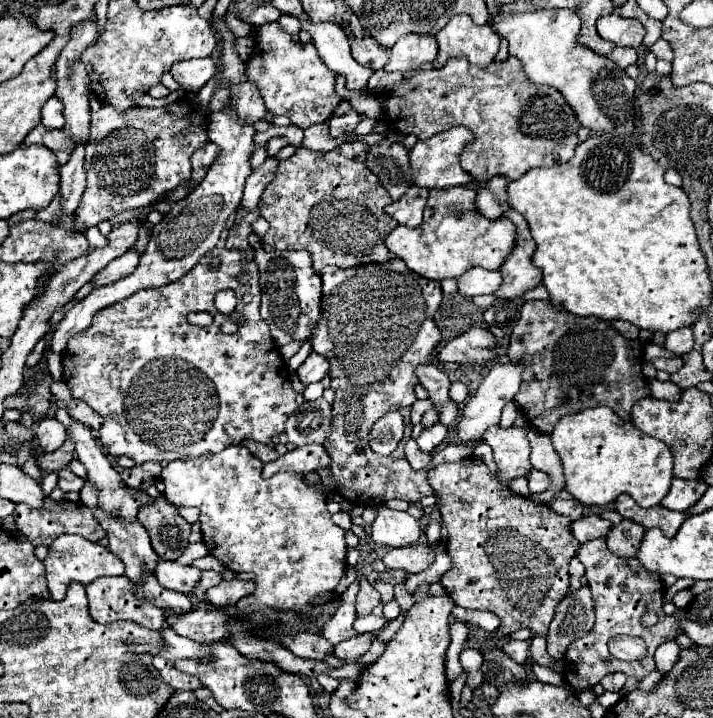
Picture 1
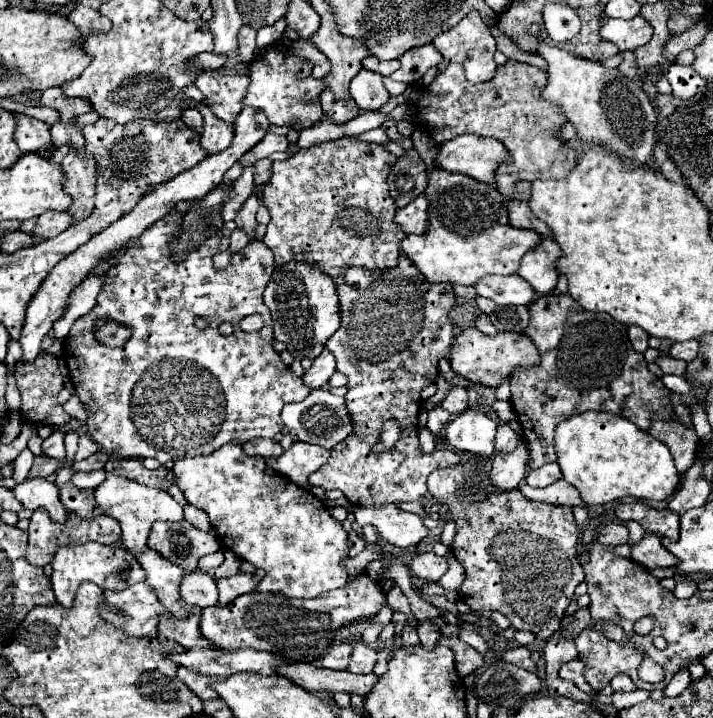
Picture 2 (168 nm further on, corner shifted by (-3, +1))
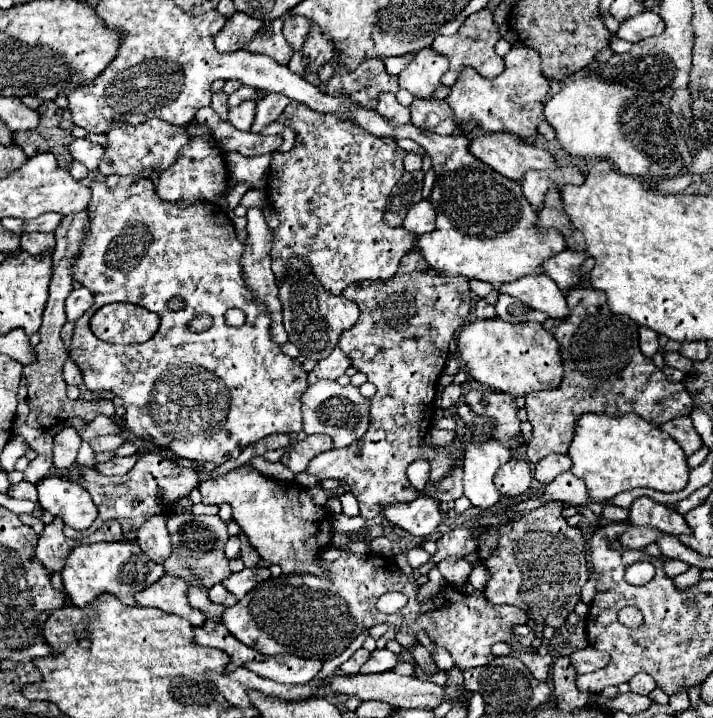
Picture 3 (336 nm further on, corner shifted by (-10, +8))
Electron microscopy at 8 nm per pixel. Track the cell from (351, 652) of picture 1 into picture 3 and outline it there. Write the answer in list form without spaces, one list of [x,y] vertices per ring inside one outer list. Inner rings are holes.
[[[374,650],[368,664],[364,664],[364,668],[360,670],[362,674],[378,674],[378,672],[390,672],[396,668],[398,664],[398,656],[392,654],[390,650]]]

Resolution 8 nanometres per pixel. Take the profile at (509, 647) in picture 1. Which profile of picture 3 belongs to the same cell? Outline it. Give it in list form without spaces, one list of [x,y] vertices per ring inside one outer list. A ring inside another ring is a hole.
[[[522,652],[518,658],[528,666],[528,670],[532,672],[532,676],[536,680],[540,680],[540,682],[548,680],[548,672],[550,672],[550,666],[552,666],[552,656],[549,654],[540,656],[536,652]]]

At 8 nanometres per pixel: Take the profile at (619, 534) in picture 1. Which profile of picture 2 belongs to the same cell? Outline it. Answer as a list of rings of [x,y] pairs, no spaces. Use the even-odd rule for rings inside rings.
[[[645,533],[639,543],[631,545],[631,559],[647,569],[673,565],[673,555],[661,547],[661,539],[655,533]]]

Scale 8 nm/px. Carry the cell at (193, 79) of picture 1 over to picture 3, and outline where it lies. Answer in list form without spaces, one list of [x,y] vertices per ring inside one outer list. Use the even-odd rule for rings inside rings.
[[[234,12],[232,18],[226,20],[224,28],[214,36],[214,44],[218,52],[234,52],[244,48],[244,44],[248,44],[248,40],[252,40],[252,36],[258,32],[258,28],[262,28],[262,22],[242,14],[242,12]]]

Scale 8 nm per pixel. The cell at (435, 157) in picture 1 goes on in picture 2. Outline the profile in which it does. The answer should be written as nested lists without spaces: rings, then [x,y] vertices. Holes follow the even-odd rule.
[[[473,133],[439,143],[437,157],[433,159],[435,169],[463,173],[489,185],[495,183],[495,167],[499,167],[503,161],[509,161],[509,153],[501,141],[493,137],[477,137]]]

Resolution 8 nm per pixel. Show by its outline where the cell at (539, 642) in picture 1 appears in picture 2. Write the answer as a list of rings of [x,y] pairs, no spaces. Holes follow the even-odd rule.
[[[575,659],[575,661],[571,661],[571,663],[561,665],[561,669],[559,669],[559,677],[569,679],[569,681],[575,681],[577,685],[581,685],[581,689],[583,689],[589,697],[595,697],[593,689],[591,689],[591,687],[587,685],[587,681],[583,679],[583,665],[579,663],[579,659]]]

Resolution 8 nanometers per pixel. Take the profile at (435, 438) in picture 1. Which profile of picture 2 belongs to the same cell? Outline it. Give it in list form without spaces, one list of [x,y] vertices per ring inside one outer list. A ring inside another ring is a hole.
[[[439,405],[435,407],[435,409],[431,409],[429,411],[429,421],[427,421],[427,429],[433,433],[433,435],[439,435],[439,433],[443,433],[445,431],[445,427],[447,427],[447,423],[451,421],[451,415],[445,411],[445,409],[441,409]]]

